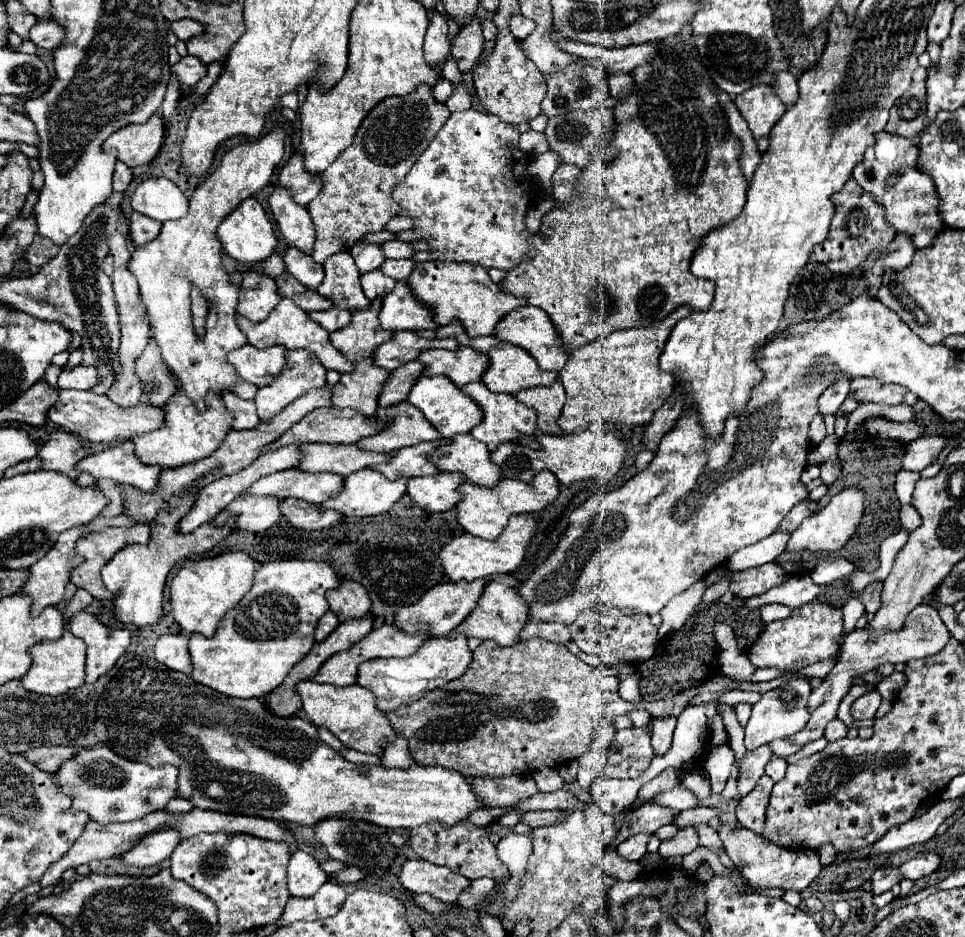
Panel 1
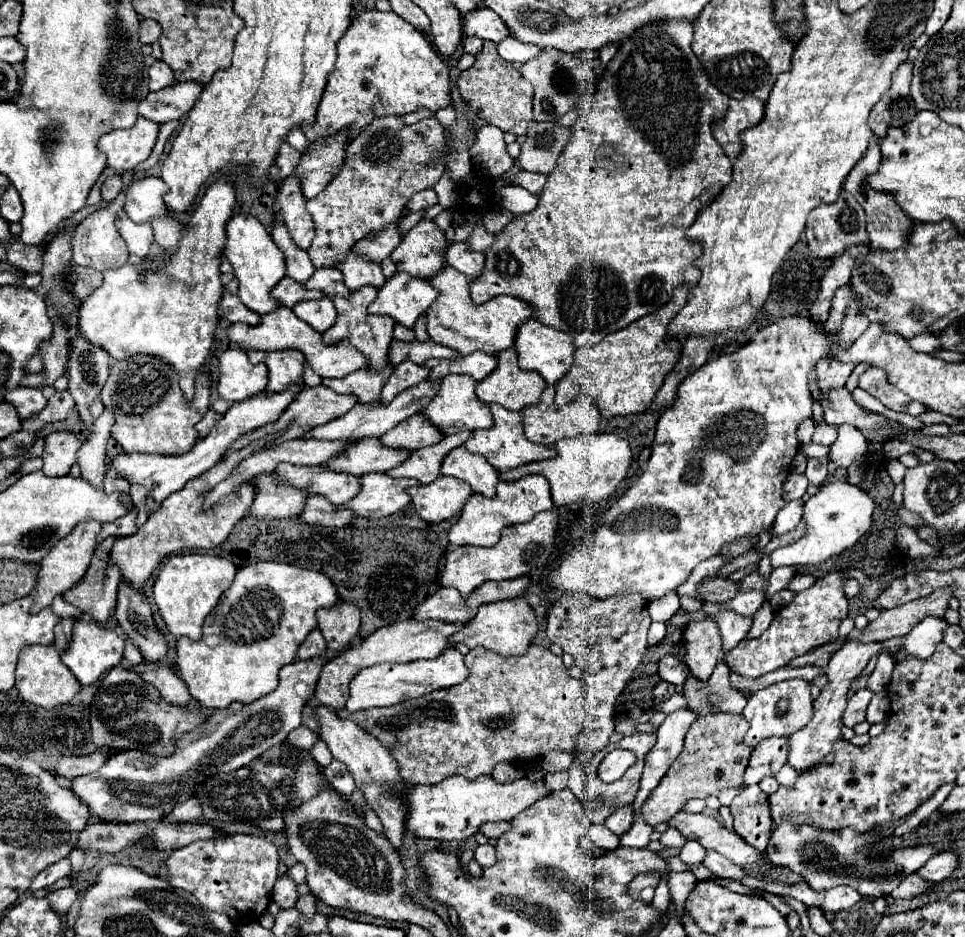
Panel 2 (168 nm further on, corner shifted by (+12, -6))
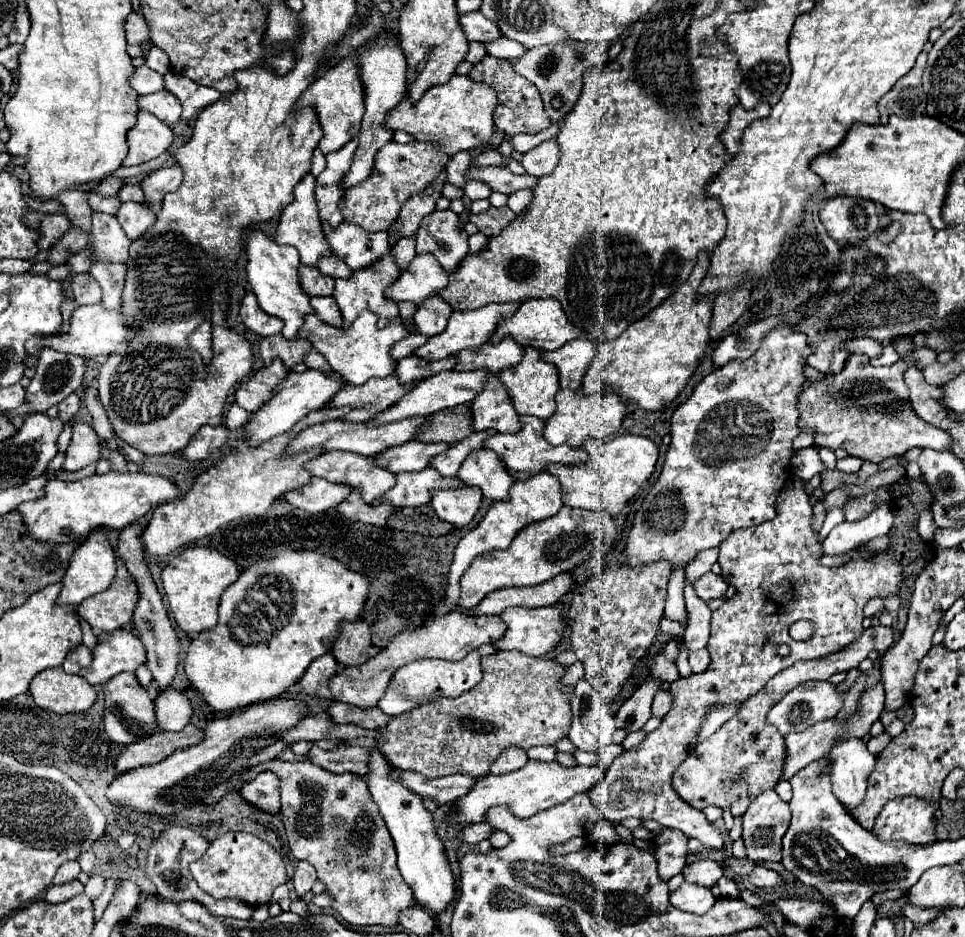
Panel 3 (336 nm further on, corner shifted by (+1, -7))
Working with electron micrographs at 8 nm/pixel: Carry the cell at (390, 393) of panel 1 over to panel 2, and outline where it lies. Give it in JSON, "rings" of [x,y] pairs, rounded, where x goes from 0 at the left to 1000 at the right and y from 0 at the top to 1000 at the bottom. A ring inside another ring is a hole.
{"rings":[[[419,385],[419,387],[410,390],[408,398],[404,400],[402,409],[396,415],[396,428],[398,430],[406,428],[419,415],[423,415],[423,413],[439,407],[444,402],[444,398],[446,398],[446,394],[441,390],[431,390],[427,385]]]}

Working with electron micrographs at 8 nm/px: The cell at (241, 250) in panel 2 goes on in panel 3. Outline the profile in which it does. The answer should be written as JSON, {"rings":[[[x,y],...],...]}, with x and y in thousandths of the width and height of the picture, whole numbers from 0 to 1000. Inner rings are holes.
{"rings":[[[262,245],[254,256],[254,269],[256,269],[256,299],[260,303],[262,314],[266,316],[266,322],[273,333],[287,337],[295,344],[291,356],[295,361],[304,361],[308,352],[314,348],[314,337],[322,335],[324,329],[320,324],[320,316],[310,305],[310,271],[304,263],[289,263],[283,258],[275,248]]]}

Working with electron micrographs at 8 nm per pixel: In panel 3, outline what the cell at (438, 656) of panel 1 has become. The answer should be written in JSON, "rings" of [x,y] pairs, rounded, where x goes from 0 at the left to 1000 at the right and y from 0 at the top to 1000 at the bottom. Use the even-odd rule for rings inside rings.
{"rings":[[[486,696],[476,707],[463,707],[463,704],[430,704],[422,711],[416,711],[401,732],[399,743],[391,749],[391,756],[395,756],[399,762],[409,764],[428,758],[434,751],[449,749],[457,743],[476,743],[482,736],[488,736],[498,726],[498,711],[496,711],[496,696]]]}

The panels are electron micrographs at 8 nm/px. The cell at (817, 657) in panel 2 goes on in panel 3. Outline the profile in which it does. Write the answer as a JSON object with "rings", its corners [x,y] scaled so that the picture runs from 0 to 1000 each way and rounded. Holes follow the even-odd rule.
{"rings":[[[903,668],[898,670],[886,685],[876,689],[874,694],[845,702],[845,704],[834,704],[834,707],[824,707],[824,711],[807,717],[787,741],[780,741],[774,745],[774,749],[768,753],[764,764],[760,764],[755,771],[751,771],[739,785],[733,790],[724,792],[712,811],[699,822],[695,837],[697,843],[718,862],[728,864],[731,860],[745,860],[749,864],[758,862],[760,871],[772,869],[776,858],[797,841],[803,841],[803,837],[809,832],[811,824],[811,809],[813,809],[813,790],[811,785],[795,773],[793,764],[811,741],[822,736],[826,730],[834,726],[859,726],[865,717],[878,717],[882,713],[888,713],[901,696],[919,696],[927,687],[925,681],[925,670],[923,668]]]}

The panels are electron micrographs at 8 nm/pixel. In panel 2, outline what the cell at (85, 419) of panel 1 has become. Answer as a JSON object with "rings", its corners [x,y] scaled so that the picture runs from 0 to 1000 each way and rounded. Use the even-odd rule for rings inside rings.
{"rings":[[[19,413],[19,415],[10,415],[4,419],[4,428],[15,432],[15,436],[19,439],[19,445],[25,449],[35,441],[41,441],[41,436],[46,436],[48,426],[44,422],[44,417],[33,415],[33,413]]]}

